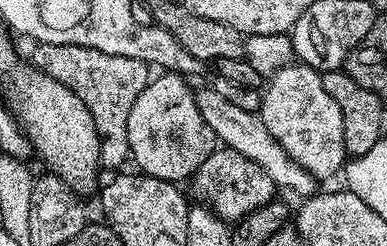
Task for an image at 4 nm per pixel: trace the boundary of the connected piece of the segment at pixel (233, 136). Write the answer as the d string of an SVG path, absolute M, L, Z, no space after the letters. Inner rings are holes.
M215 86L197 87L195 94L196 105L202 118L206 118L206 126L210 126L210 130L223 147L238 150L238 154L250 158L250 162L258 162L258 166L262 166L262 170L266 170L266 174L270 174L277 189L293 188L300 198L307 198L317 191L316 177L311 176L306 170L302 170L302 166L298 166L298 162L294 162L294 158L290 158L290 154L286 154L286 150L282 150L282 146L278 146L274 134L270 134L270 130L266 130L266 126L260 121L257 113L241 110L240 107L234 106L234 102L226 102L226 98L218 92Z

